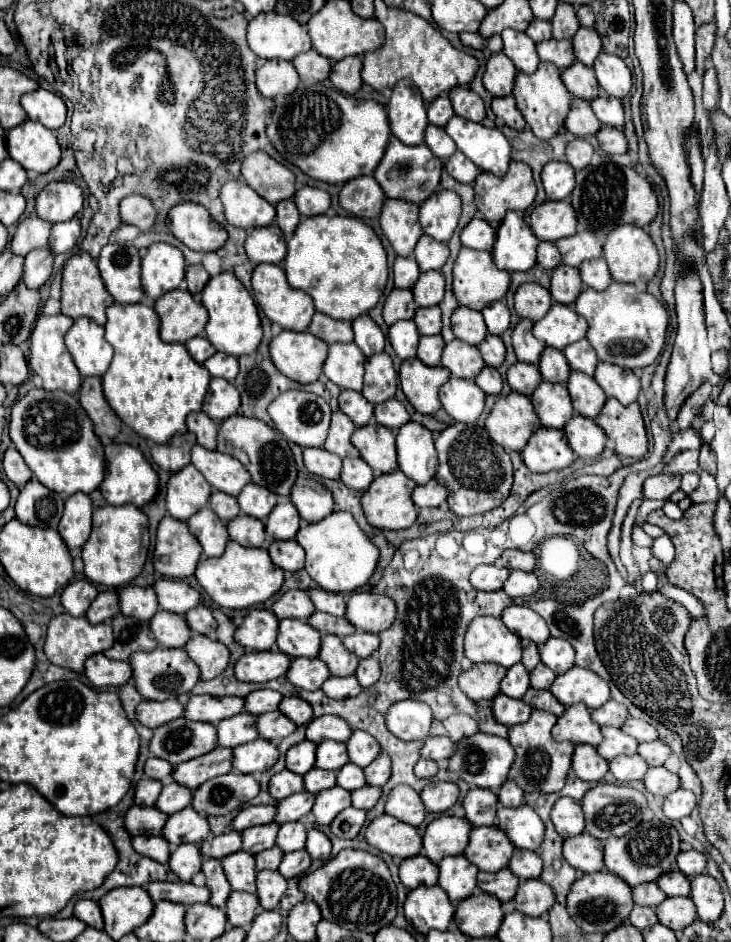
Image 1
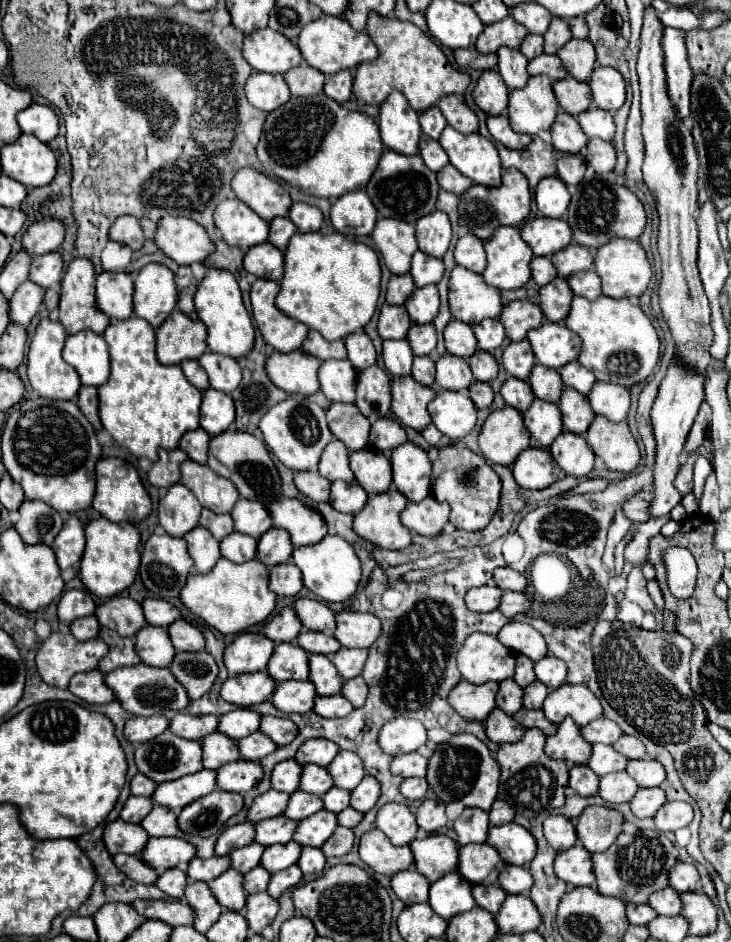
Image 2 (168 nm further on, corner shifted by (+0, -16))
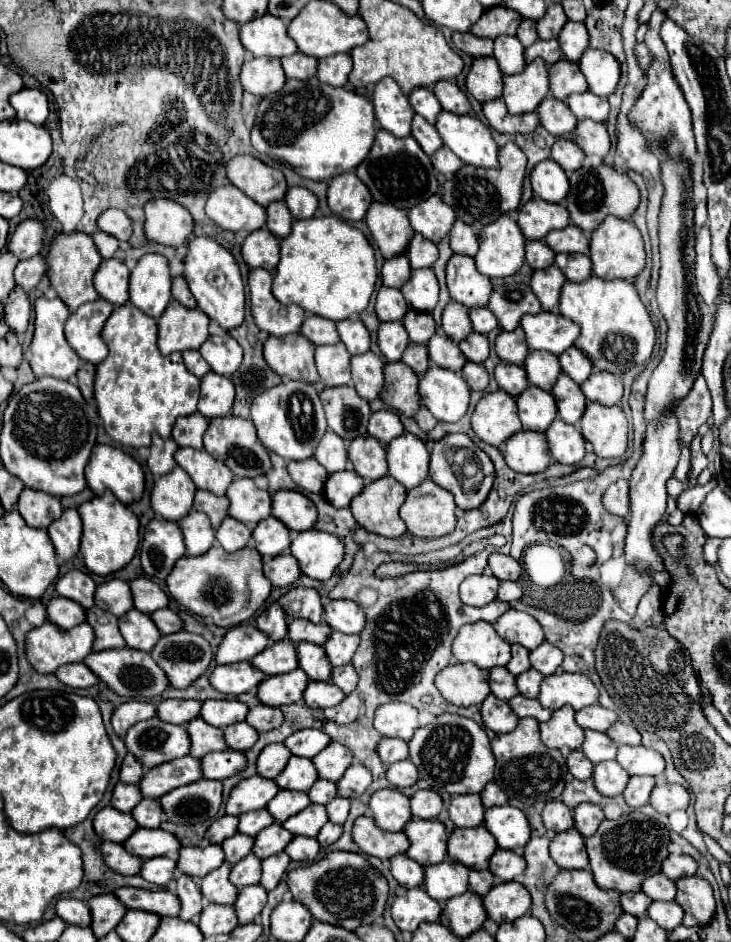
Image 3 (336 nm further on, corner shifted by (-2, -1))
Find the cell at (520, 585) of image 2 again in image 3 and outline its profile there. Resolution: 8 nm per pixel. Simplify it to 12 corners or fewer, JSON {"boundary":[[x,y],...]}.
{"boundary":[[489,555],[489,567],[499,581],[517,581],[519,561],[509,555]]}

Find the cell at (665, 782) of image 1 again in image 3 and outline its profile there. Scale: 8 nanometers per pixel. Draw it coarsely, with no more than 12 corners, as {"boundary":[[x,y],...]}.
{"boundary":[[631,777],[623,797],[629,807],[649,803],[653,777]]}

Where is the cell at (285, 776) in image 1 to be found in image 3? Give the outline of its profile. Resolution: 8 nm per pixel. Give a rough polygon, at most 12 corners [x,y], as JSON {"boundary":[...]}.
{"boundary":[[253,775],[239,781],[227,815],[263,809],[279,787]]}

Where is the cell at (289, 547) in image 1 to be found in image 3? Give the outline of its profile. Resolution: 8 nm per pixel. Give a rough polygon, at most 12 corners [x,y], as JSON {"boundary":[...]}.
{"boundary":[[277,555],[263,565],[273,587],[293,585],[301,575],[295,557]]}

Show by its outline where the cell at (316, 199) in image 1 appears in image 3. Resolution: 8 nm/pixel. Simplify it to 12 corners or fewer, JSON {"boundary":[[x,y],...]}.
{"boundary":[[289,187],[285,203],[295,219],[317,211],[317,197],[305,187]]}

